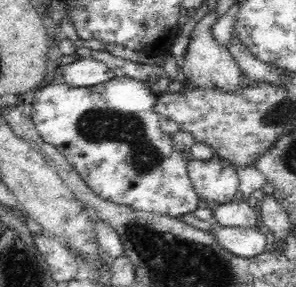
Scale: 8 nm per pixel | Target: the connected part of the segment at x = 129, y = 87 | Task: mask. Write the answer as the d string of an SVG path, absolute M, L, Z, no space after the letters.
M122 76L92 87L73 88L64 83L56 83L48 84L35 91L36 95L34 95L32 101L31 118L34 120L36 129L41 135L42 142L52 144L58 151L61 151L62 155L67 159L67 162L82 176L86 185L96 193L96 195L104 198L106 201L127 205L135 210L154 212L173 218L178 218L180 215L184 215L184 213L193 213L193 211L199 208L198 203L200 203L201 197L198 196L196 190L194 190L192 180L190 180L190 176L188 175L188 161L193 159L192 154L190 154L190 150L180 151L176 149L174 142L172 142L172 136L167 135L160 128L160 117L158 112L155 111L156 99L158 97L156 97L156 94L152 92L144 81Z

